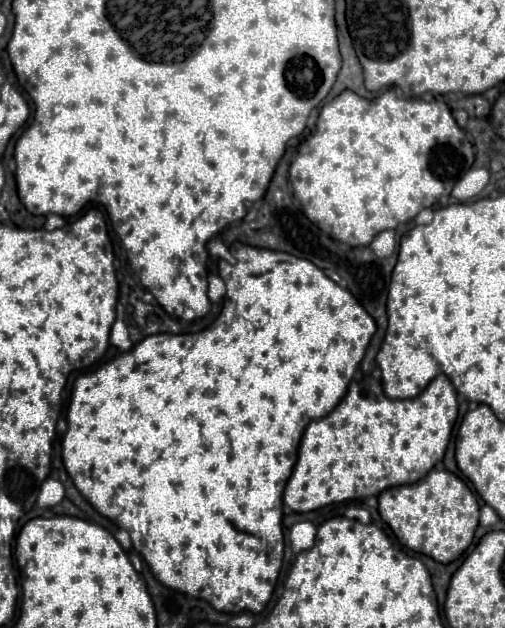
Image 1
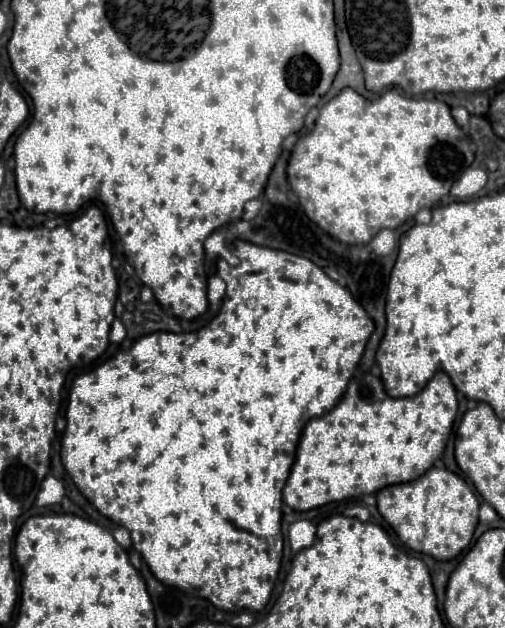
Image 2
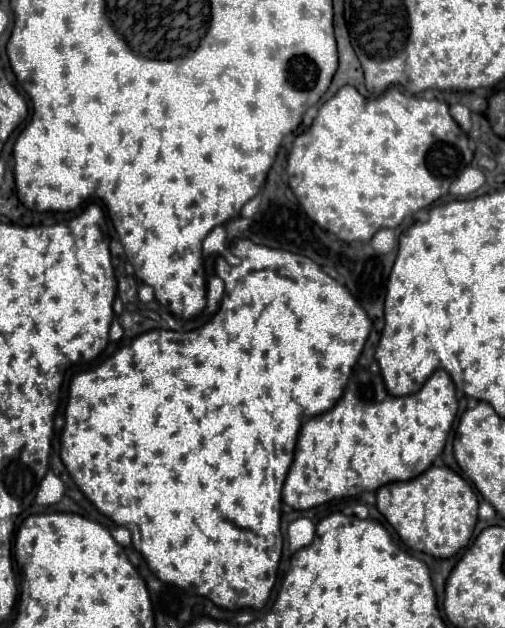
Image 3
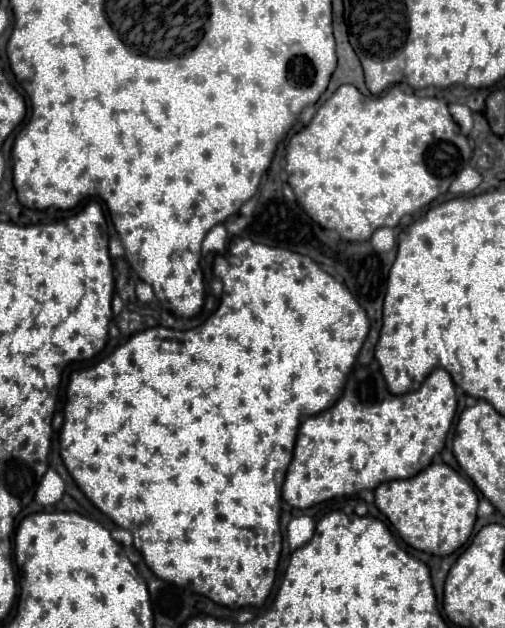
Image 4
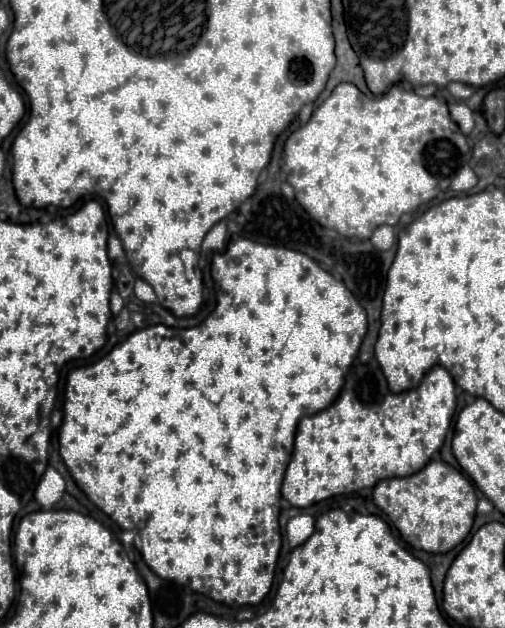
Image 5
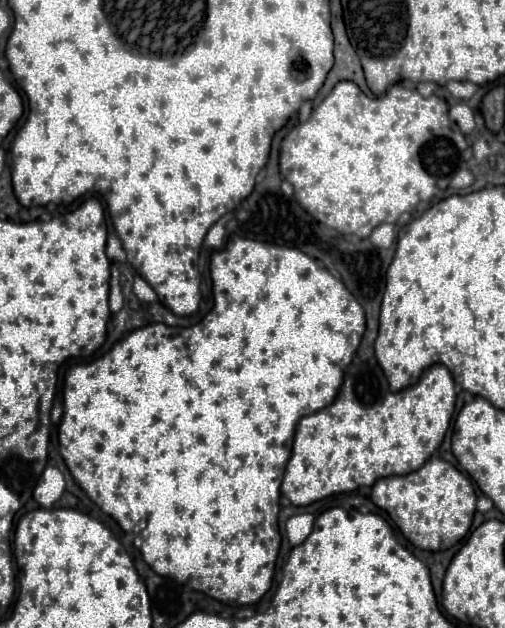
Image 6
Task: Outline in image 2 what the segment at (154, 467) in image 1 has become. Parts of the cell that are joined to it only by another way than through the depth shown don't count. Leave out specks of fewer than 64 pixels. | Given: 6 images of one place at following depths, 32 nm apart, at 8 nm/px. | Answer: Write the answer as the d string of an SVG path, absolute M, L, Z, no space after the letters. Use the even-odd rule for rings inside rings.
M234 242L232 254L240 258L238 266L230 266L226 260L218 260L218 276L226 282L226 296L220 314L198 332L154 332L130 348L120 350L114 358L104 362L92 372L78 376L70 388L70 402L66 410L64 432L64 466L72 476L78 490L102 512L114 520L132 536L134 548L144 556L152 574L166 586L174 586L184 592L200 594L210 600L218 610L260 612L270 600L274 582L280 570L282 558L282 488L288 480L288 472L296 460L296 444L304 424L316 416L324 416L336 406L336 400L344 396L346 386L364 354L366 342L374 332L374 322L366 310L354 300L354 296L338 282L328 278L314 262L290 252L254 246L250 242Z

